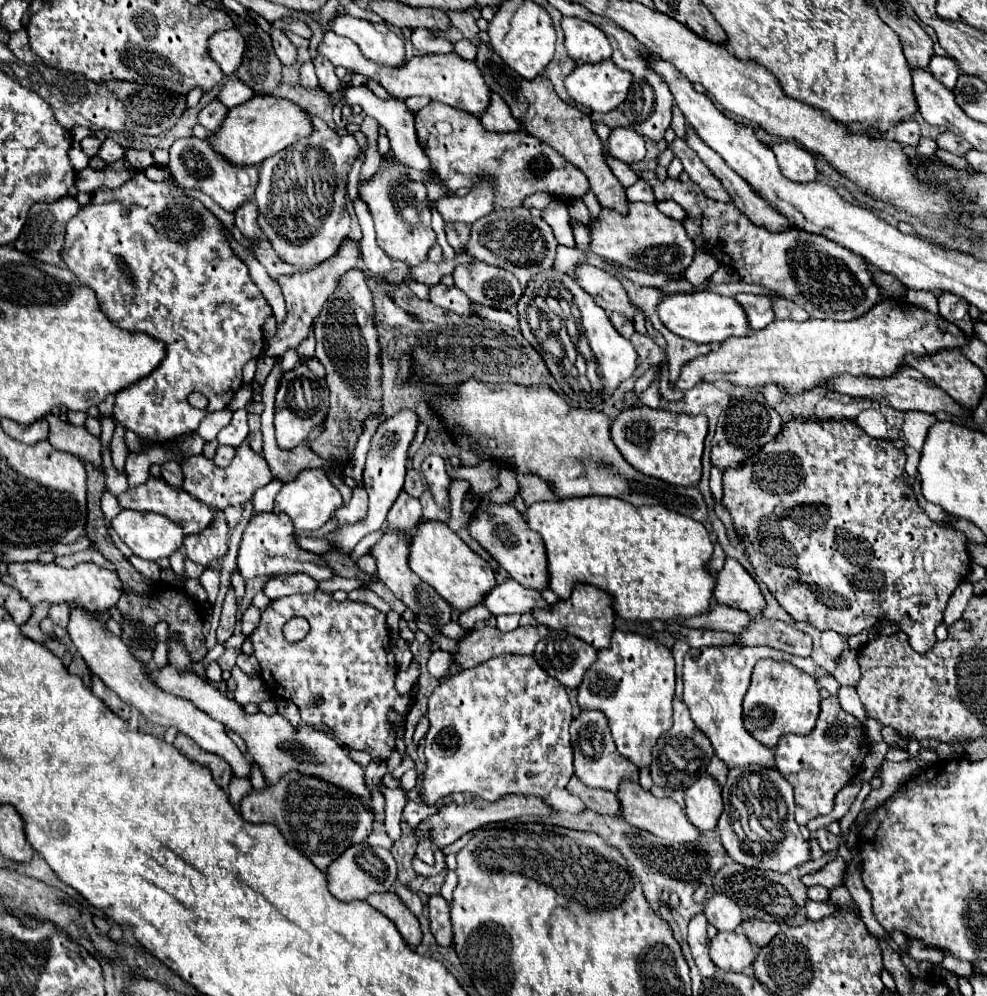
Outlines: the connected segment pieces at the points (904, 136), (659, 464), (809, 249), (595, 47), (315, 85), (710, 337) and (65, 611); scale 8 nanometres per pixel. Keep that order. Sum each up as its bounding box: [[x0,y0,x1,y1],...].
[[894,119,920,147],[610,407,708,487],[636,171,880,321],[562,17,612,63],[298,61,322,91],[658,291,750,343],[48,603,70,629]]

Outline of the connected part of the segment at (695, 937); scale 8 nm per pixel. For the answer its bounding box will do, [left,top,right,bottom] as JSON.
[688,915,716,977]

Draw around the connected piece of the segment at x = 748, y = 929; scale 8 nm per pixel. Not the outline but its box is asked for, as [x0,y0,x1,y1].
[742,919,780,947]

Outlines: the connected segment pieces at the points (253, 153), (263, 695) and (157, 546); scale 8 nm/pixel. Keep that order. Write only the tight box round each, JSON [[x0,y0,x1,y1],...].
[[210,97,312,165],[232,667,270,705],[110,509,184,561]]

